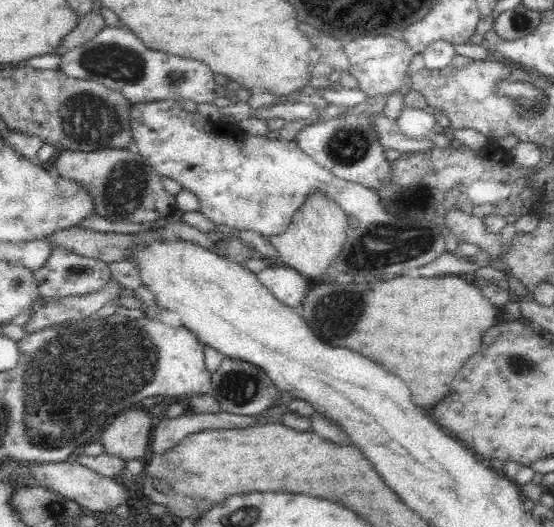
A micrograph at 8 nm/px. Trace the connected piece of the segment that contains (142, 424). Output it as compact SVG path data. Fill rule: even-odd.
M126 411L118 415L96 439L106 454L125 460L143 458L150 443L152 425L146 411Z

